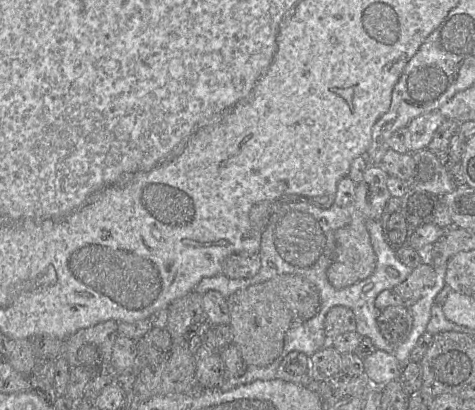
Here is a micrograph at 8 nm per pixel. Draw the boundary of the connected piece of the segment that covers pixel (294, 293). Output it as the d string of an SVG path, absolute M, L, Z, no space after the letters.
M280 275L268 281L248 286L227 297L232 329L232 343L238 348L245 364L267 366L281 356L284 338L293 325L299 325L314 317L320 308L317 288L300 275Z

